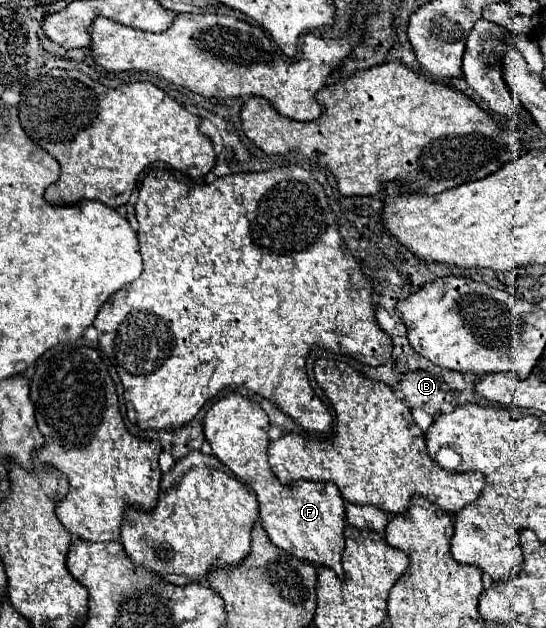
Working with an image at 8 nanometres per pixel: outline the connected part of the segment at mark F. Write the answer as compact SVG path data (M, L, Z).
M227 393L211 405L203 419L203 431L219 461L231 469L235 477L241 477L259 499L259 519L269 539L283 551L305 559L313 565L327 565L339 577L345 577L341 567L343 555L343 525L345 525L345 501L337 485L327 481L293 481L289 485L279 483L269 461L269 417L249 397L239 393Z

